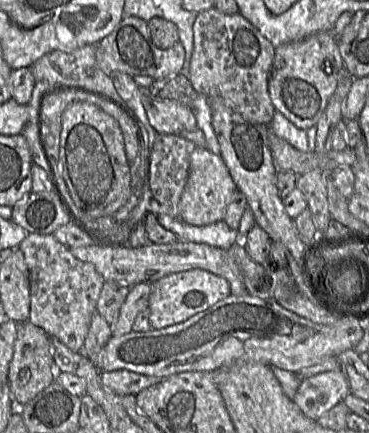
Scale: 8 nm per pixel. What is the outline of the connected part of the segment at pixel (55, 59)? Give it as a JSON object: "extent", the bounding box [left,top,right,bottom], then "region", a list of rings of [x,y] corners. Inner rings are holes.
{"extent":[22,45,124,174],"region":[[[85,45],[71,52],[64,52],[60,50],[49,52],[39,58],[32,66],[30,66],[30,68],[35,78],[35,86],[32,97],[27,104],[29,118],[22,134],[24,134],[28,142],[33,164],[37,164],[48,174],[49,164],[40,143],[37,121],[40,96],[44,91],[52,90],[61,86],[74,87],[116,101],[123,108],[124,102],[119,96],[113,81],[103,72],[96,61],[96,45]]]}

